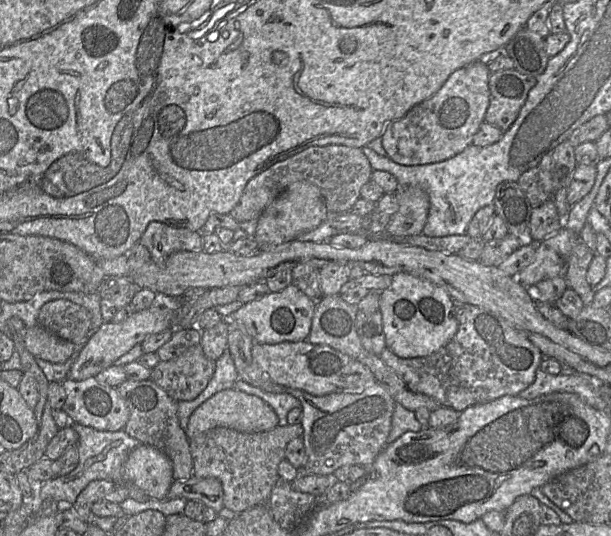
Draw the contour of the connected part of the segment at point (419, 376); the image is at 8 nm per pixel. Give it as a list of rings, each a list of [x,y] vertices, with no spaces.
[[[465,305],[456,309],[458,330],[453,339],[436,352],[419,358],[400,358],[387,347],[379,358],[392,369],[413,392],[429,396],[440,406],[451,408],[458,413],[466,408],[486,403],[503,396],[518,396],[533,383],[536,371],[545,358],[541,351],[527,338],[525,333],[481,308]]]

